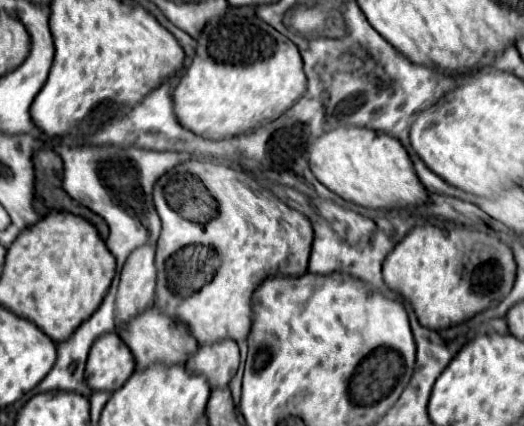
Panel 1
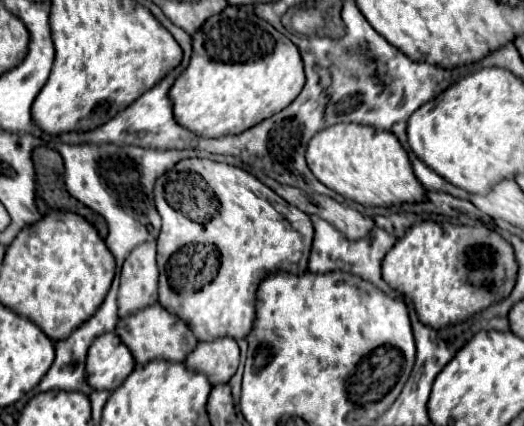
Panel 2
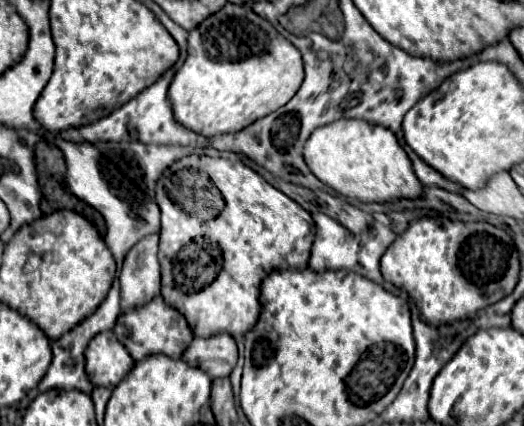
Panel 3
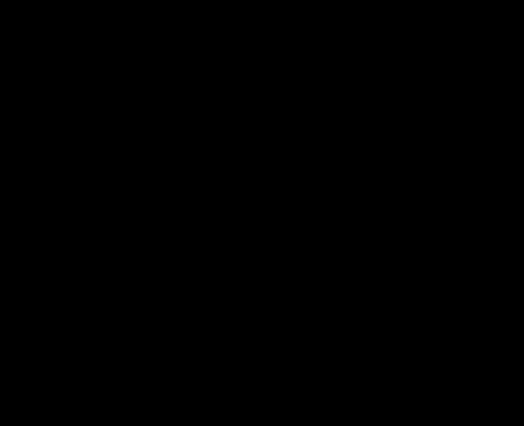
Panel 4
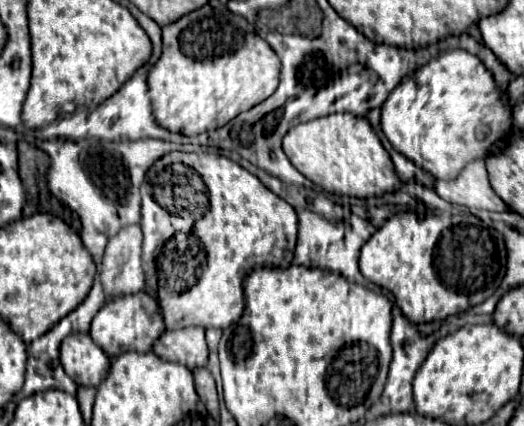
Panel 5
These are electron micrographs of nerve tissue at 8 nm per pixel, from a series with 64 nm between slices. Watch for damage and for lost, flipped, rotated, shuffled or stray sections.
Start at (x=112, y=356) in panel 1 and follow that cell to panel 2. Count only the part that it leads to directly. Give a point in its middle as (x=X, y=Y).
(x=109, y=361)

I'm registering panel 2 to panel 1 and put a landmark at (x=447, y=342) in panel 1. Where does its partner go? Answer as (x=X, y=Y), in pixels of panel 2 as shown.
(x=447, y=342)

